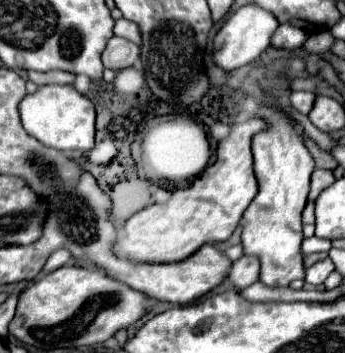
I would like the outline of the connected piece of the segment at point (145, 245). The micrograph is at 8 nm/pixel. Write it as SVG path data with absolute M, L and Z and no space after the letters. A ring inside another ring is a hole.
M260 118L234 124L230 136L218 142L216 164L208 166L190 188L174 190L168 202L152 204L142 212L136 212L120 230L114 242L114 254L132 262L172 264L190 258L208 242L228 240L238 226L242 212L258 192L258 182L252 170L250 140L262 128L264 122ZM246 124L252 124L252 128L246 128Z

